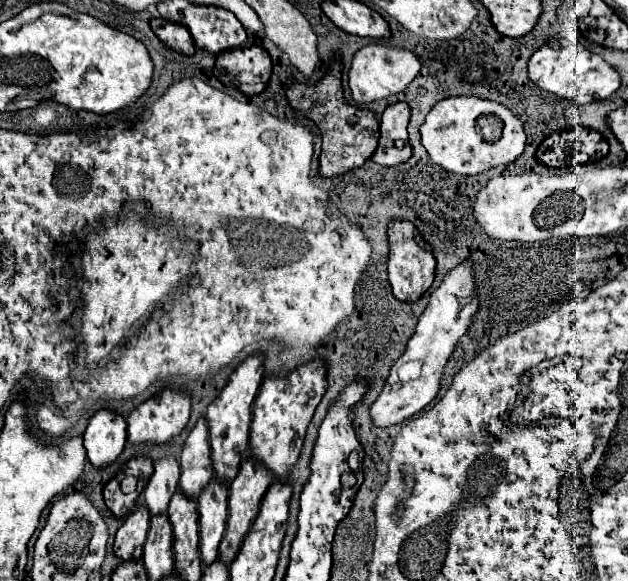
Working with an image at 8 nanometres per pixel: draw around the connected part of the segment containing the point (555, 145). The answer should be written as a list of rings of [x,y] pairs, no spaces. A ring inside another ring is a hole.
[[[567,130],[547,136],[537,150],[537,160],[545,166],[551,166],[551,168],[567,168],[569,166]]]

